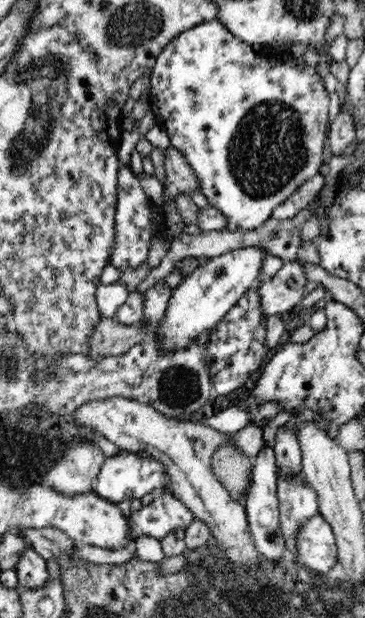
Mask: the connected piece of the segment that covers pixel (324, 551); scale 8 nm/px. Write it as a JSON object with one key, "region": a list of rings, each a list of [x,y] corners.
{"region":[[[319,513],[299,527],[299,531],[297,531],[297,551],[293,555],[293,560],[297,565],[305,565],[305,567],[313,569],[321,575],[327,574],[338,563],[336,537],[331,525]]]}

